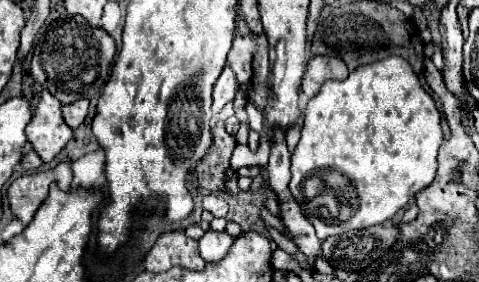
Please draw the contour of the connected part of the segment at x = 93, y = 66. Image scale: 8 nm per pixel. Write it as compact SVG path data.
M70 16L48 24L38 36L32 46L30 76L62 104L72 104L80 98L92 98L106 86L114 54L116 42L106 30L88 24L82 16Z

